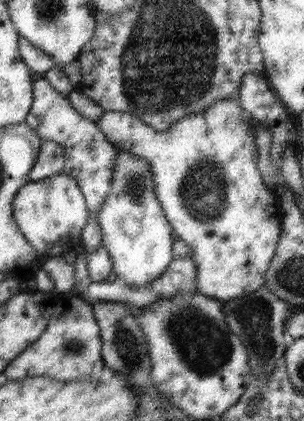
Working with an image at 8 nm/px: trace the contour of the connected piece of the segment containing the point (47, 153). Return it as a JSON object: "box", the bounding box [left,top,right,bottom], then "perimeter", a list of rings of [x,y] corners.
{"box":[27,140,65,181],"perimeter":[[[44,140],[40,151],[30,169],[27,180],[42,181],[44,178],[63,172],[65,164],[65,150],[57,142]]]}

